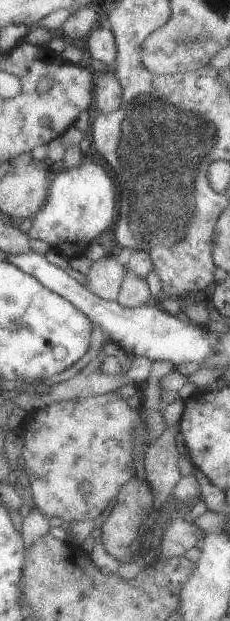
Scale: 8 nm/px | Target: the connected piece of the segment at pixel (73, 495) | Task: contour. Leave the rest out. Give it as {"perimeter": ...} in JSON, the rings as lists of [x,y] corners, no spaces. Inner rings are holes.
{"perimeter":[[[109,392],[99,397],[89,397],[89,399],[71,399],[41,407],[41,409],[34,410],[28,413],[27,417],[22,423],[19,423],[19,432],[23,437],[24,447],[22,456],[25,458],[25,476],[26,484],[31,487],[33,493],[33,505],[36,506],[43,515],[53,517],[57,523],[69,521],[71,524],[77,522],[89,521],[89,519],[98,519],[100,515],[104,514],[105,509],[111,505],[111,501],[119,494],[120,488],[136,476],[135,459],[133,459],[133,431],[137,427],[137,423],[141,421],[139,410],[129,407],[125,399],[117,397],[117,393]],[[86,484],[90,486],[90,491],[83,491]]]}

